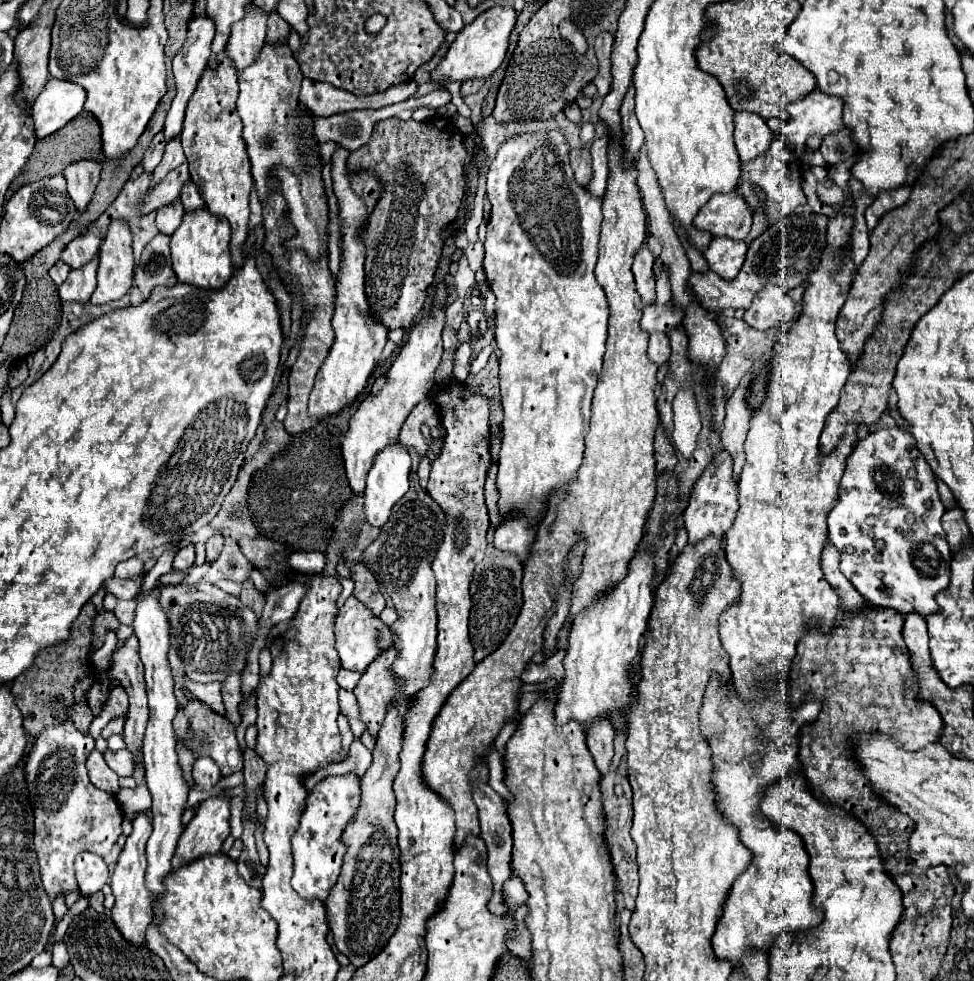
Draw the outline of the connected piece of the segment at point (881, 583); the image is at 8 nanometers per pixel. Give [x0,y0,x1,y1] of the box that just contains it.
[827,428,953,616]

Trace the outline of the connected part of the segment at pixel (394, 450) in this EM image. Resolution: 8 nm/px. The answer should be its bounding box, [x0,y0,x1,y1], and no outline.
[365,440,411,526]

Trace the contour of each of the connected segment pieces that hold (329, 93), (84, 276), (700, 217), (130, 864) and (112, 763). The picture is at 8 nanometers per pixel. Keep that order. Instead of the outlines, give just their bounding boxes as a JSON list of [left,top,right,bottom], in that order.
[[301,78,417,116],[59,260,97,302],[693,194,753,240],[111,812,153,944],[105,748,133,776]]

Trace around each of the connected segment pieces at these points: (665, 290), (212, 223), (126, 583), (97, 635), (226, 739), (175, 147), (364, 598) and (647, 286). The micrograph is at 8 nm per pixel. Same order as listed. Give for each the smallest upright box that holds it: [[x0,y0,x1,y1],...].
[[657,270,671,306],[171,208,233,290],[105,578,141,600],[93,610,119,646],[173,698,243,776],[151,140,185,190],[351,564,385,614],[633,246,655,308]]

